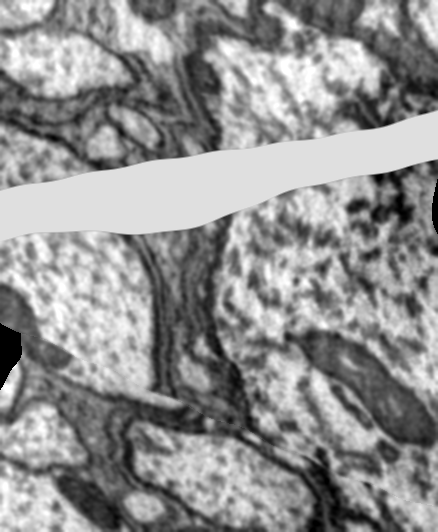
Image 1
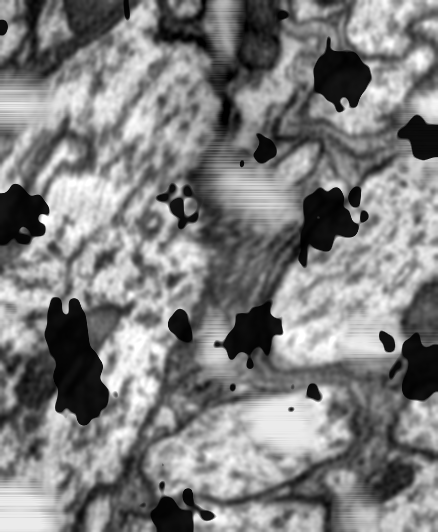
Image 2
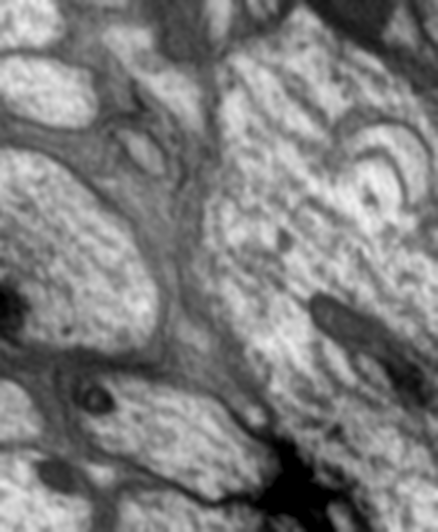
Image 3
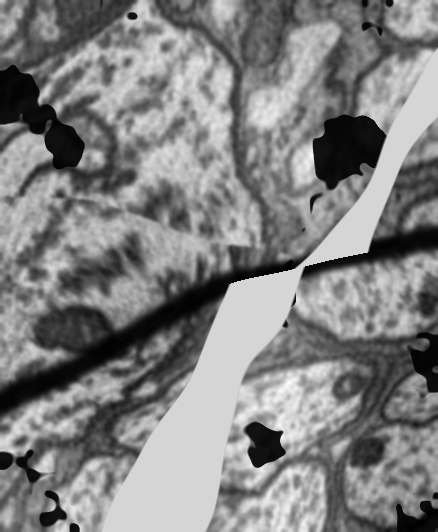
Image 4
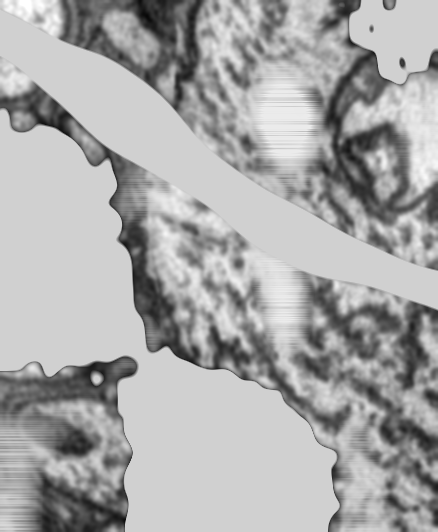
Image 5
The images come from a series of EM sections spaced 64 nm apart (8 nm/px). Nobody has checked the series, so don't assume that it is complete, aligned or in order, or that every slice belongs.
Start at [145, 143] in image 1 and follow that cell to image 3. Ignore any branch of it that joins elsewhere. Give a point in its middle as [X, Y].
[142, 149]

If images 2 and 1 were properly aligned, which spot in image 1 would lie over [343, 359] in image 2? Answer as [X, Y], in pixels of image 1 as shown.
[116, 385]

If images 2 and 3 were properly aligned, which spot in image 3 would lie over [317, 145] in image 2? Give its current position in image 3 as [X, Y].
[129, 142]

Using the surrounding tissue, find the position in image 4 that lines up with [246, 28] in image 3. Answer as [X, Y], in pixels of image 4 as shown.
[194, 30]

